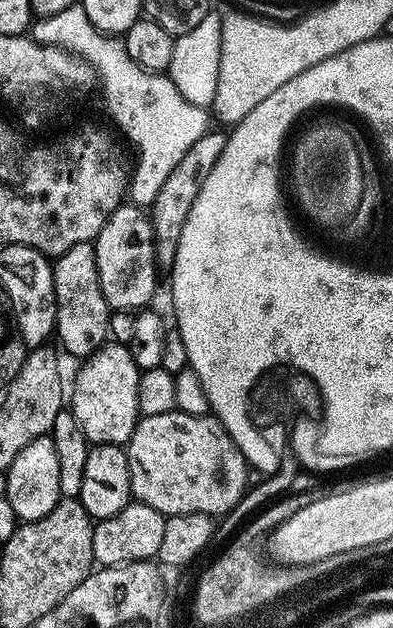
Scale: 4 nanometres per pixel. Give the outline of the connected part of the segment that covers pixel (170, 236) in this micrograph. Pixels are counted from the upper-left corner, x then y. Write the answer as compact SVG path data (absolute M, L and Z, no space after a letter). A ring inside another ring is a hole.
M212 130L207 131L205 136L198 138L186 154L182 154L182 159L174 170L170 170L166 182L162 182L162 190L158 190L158 198L150 206L150 219L152 221L152 242L156 246L156 266L161 273L171 273L176 261L176 251L178 250L178 238L182 238L182 226L186 226L186 214L190 214L190 206L194 206L194 198L198 198L198 190L202 190L202 182L206 182L206 174L214 170L214 162L218 158L212 158ZM202 150L210 150L210 156Z

